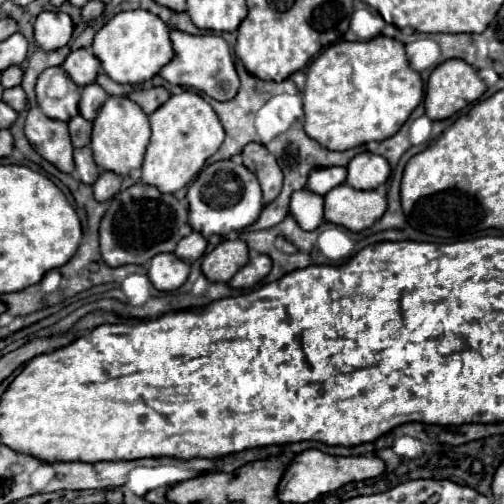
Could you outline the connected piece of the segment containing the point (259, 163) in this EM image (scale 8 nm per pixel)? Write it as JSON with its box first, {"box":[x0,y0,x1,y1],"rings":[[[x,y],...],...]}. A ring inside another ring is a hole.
{"box":[241,143,283,203],"rings":[[[249,143],[241,155],[243,165],[247,165],[247,169],[251,169],[251,173],[255,173],[261,183],[263,201],[271,203],[279,195],[283,185],[283,173],[277,165],[277,159],[261,143]]]}

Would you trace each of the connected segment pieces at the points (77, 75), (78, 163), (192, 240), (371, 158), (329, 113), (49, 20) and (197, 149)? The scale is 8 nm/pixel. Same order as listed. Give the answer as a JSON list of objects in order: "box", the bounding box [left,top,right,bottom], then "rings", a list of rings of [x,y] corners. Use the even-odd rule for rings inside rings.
[{"box":[63,47,99,85],"rings":[[[83,47],[83,49],[75,49],[67,55],[67,59],[63,61],[63,69],[67,71],[67,75],[79,85],[89,85],[95,81],[97,73],[99,73],[99,59],[91,53],[91,49]]]},{"box":[73,147,99,185],"rings":[[[81,147],[73,151],[75,157],[75,177],[87,185],[95,183],[95,179],[99,177],[99,167],[93,161],[93,153],[89,147]]]},{"box":[175,231,207,263],"rings":[[[193,231],[191,235],[187,235],[187,237],[183,237],[183,239],[179,241],[179,245],[177,245],[177,249],[175,249],[175,255],[191,263],[191,261],[203,257],[205,247],[207,247],[207,239],[205,239],[203,235],[199,235],[199,233]]]},{"box":[347,153,391,189],"rings":[[[357,153],[347,165],[347,185],[353,189],[375,189],[389,179],[391,167],[385,157],[375,153]]]},{"box":[305,35,423,151],"rings":[[[379,35],[371,41],[337,41],[307,69],[305,133],[325,149],[347,151],[395,135],[423,99],[423,81],[405,57],[405,45]]]},{"box":[35,11,73,51],"rings":[[[43,11],[35,21],[35,41],[43,51],[55,51],[69,43],[73,21],[63,11]]]},{"box":[141,91,225,193],"rings":[[[195,91],[171,95],[155,113],[149,115],[151,143],[143,161],[141,181],[155,185],[161,193],[183,189],[205,165],[205,161],[221,147],[225,131],[213,107]]]}]

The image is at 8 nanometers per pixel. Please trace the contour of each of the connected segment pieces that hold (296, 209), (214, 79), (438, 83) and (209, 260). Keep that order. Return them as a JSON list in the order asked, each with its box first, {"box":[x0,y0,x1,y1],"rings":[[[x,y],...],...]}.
[{"box":[289,189,323,231],"rings":[[[309,189],[295,191],[291,195],[289,209],[293,219],[305,231],[313,231],[323,223],[323,197],[317,193],[311,193]]]},{"box":[159,29,239,101],"rings":[[[173,29],[171,41],[173,41],[175,57],[159,71],[159,75],[165,81],[181,87],[193,87],[217,101],[229,101],[231,97],[235,97],[239,89],[239,77],[233,65],[229,45],[221,35],[189,35]]]},{"box":[425,59,485,121],"rings":[[[449,59],[437,65],[427,81],[425,111],[433,121],[447,119],[485,93],[485,83],[463,59]]]},{"box":[201,239,249,283],"rings":[[[227,239],[203,257],[201,269],[211,283],[219,283],[219,281],[227,283],[247,261],[249,261],[247,245],[241,239],[235,241]]]}]

